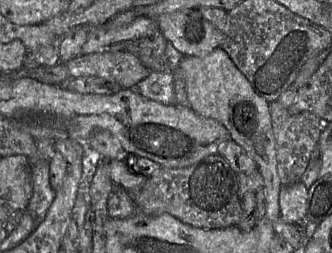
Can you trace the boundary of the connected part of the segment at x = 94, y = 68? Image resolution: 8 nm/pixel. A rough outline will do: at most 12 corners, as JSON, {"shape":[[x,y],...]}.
{"shape":[[127,50],[79,55],[73,79],[95,76],[122,89],[150,74]]}

